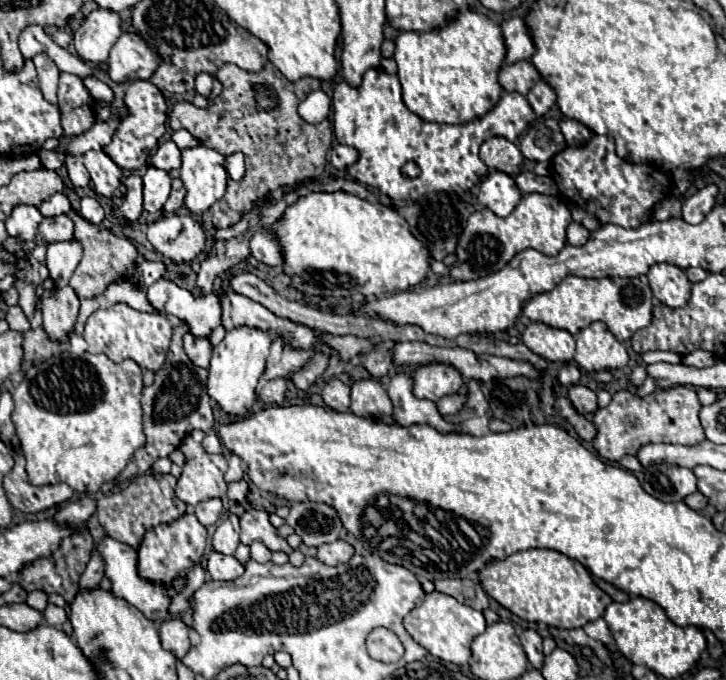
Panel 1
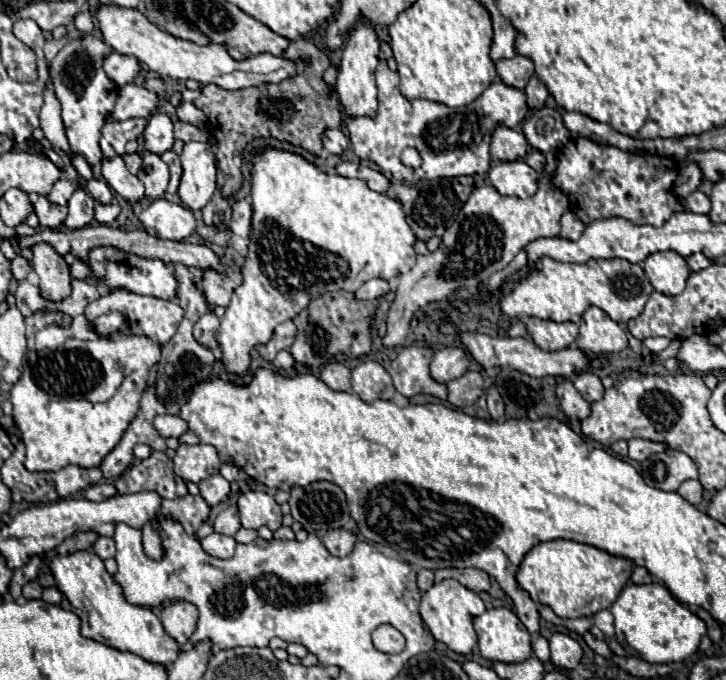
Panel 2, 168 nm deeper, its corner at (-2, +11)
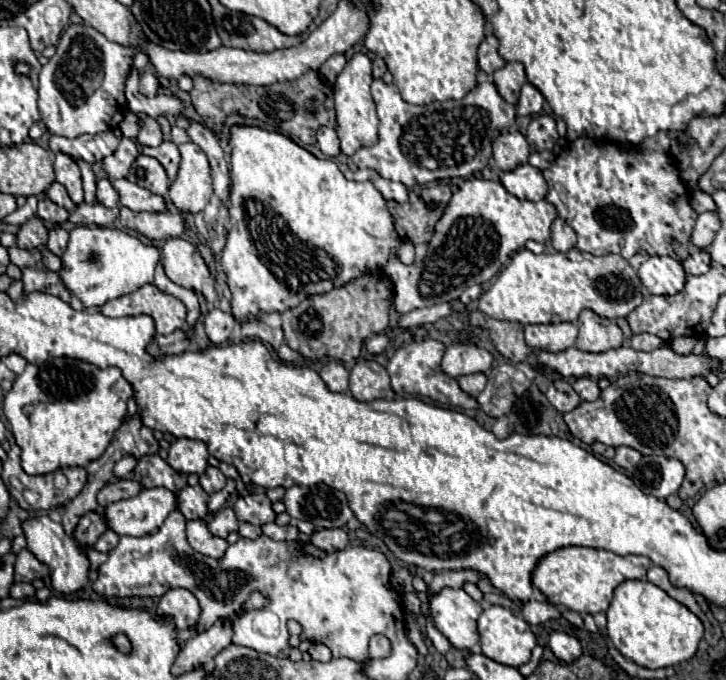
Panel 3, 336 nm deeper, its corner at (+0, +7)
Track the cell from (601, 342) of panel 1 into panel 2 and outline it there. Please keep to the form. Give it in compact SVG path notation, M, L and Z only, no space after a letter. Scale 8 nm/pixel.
M588 307L580 321L580 333L576 337L576 345L594 355L620 353L628 347L626 331L614 323L602 309Z

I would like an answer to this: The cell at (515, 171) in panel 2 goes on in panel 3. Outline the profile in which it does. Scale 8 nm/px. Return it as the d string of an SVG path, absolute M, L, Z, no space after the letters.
M522 165L516 171L506 171L500 181L518 199L540 201L548 193L548 185L542 177L542 171L534 169L532 165Z

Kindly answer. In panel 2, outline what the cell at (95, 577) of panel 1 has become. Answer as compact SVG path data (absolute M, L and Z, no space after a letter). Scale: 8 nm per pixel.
M100 537L100 539L94 543L92 551L94 551L94 553L100 557L100 559L108 559L108 557L114 557L114 553L116 553L116 547L114 547L114 539L112 539L112 537Z

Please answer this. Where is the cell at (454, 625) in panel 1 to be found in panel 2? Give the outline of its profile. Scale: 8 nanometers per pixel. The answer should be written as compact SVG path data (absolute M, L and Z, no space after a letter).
M444 579L440 583L434 583L422 595L422 603L420 603L420 615L426 623L426 627L430 629L430 633L434 635L434 639L446 643L452 651L462 653L462 655L470 655L470 651L474 649L476 633L474 633L472 621L474 621L476 615L482 615L484 611L486 609L484 609L484 603L482 603L480 595L462 587L454 579Z

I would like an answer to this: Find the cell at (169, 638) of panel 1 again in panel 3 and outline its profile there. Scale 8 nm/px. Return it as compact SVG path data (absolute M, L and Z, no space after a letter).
M168 589L158 603L160 615L170 615L176 623L176 629L186 629L198 621L200 605L188 589Z

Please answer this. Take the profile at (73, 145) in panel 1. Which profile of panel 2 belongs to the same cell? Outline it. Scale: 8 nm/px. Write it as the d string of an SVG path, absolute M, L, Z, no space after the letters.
M128 83L120 87L120 97L116 99L112 113L104 119L104 123L108 125L114 121L126 121L130 117L150 117L154 109L156 109L156 95L144 87Z

